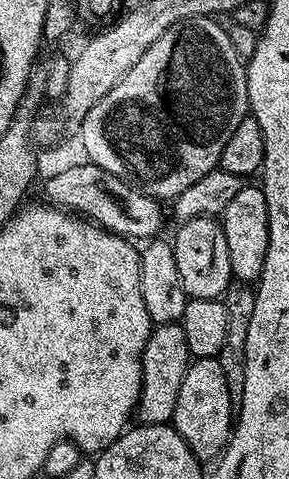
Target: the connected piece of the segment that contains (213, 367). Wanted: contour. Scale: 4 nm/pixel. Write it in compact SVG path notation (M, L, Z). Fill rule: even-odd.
M220 357L193 358L190 361L179 388L179 397L175 400L171 424L197 459L220 459L235 429L235 399L227 388L227 376L223 376Z

